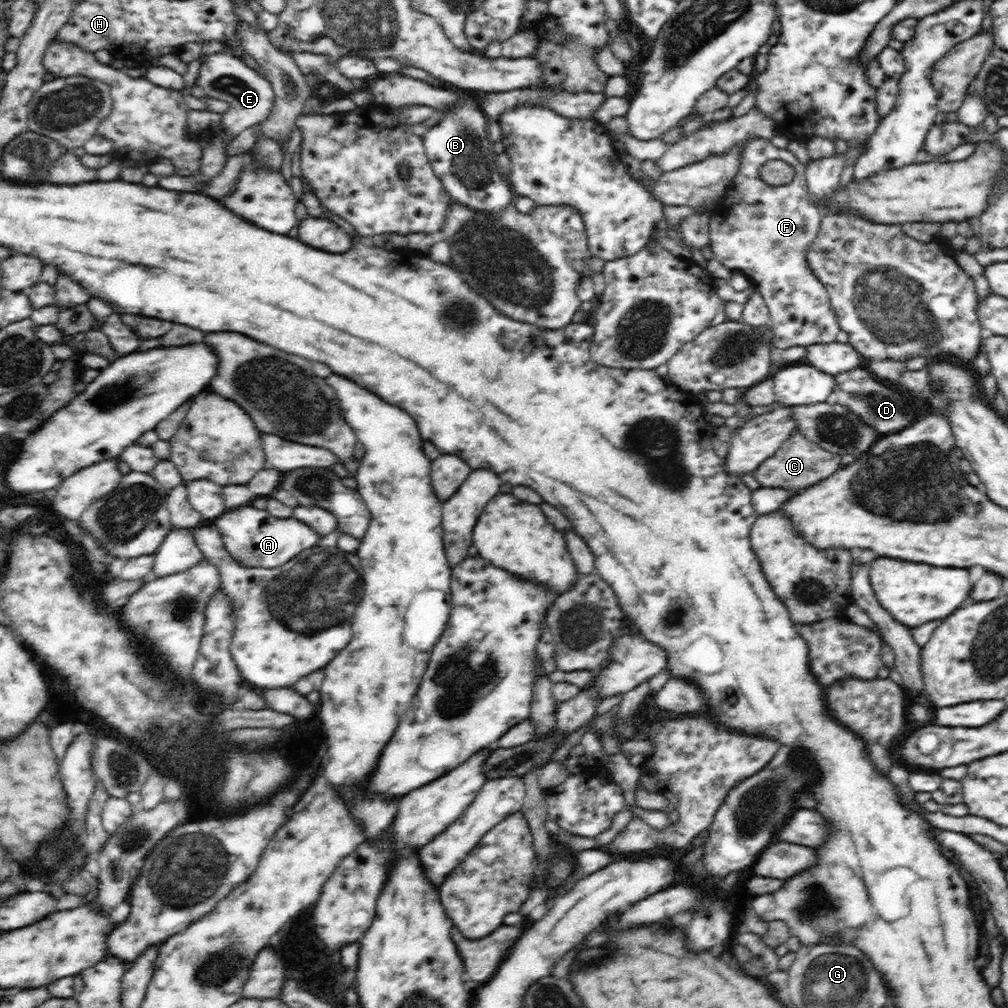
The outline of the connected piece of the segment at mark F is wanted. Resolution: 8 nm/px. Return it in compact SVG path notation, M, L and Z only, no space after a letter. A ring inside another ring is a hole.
M756 138L744 143L742 159L739 160L738 172L721 198L720 207L709 216L709 247L713 258L728 269L736 269L744 273L752 286L764 297L769 310L769 322L772 327L773 348L793 346L810 346L828 344L836 341L836 334L841 329L838 317L832 311L830 297L818 277L808 267L806 256L809 246L818 234L824 213L816 205L812 205L805 175L806 165L800 163L796 156L786 150L773 146L769 140ZM768 160L784 160L794 168L795 176L788 184L772 186L760 178L760 166Z

